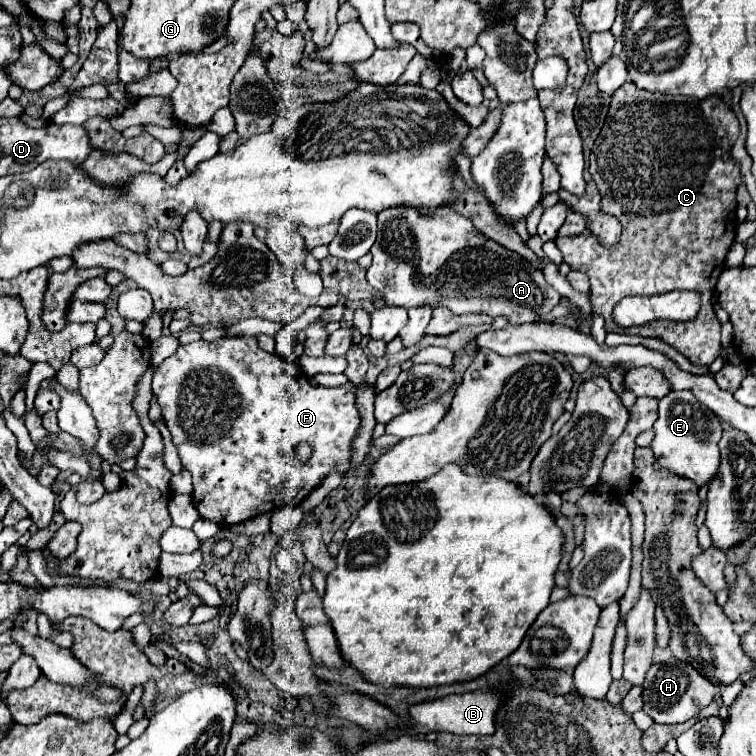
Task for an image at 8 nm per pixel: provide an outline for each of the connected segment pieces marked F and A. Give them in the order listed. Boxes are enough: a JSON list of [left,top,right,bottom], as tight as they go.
[[152,337,360,527],[366,207,560,325]]

